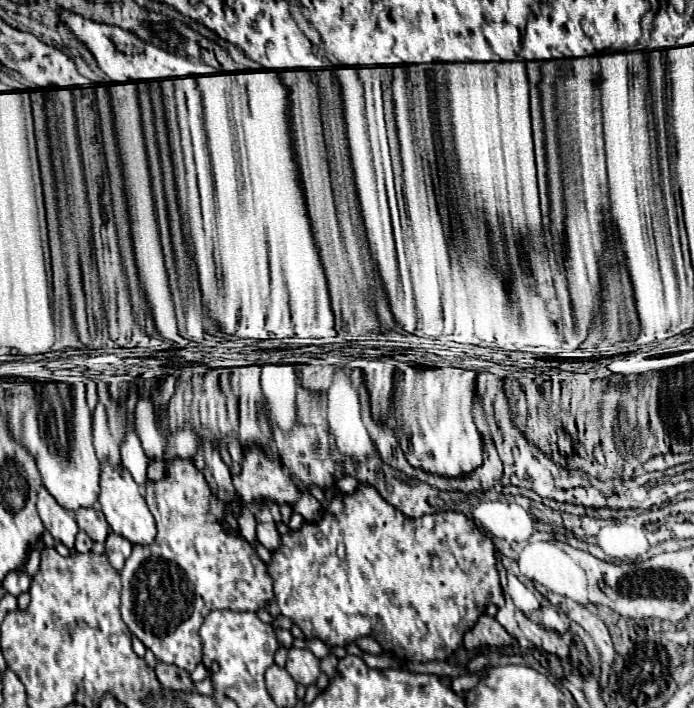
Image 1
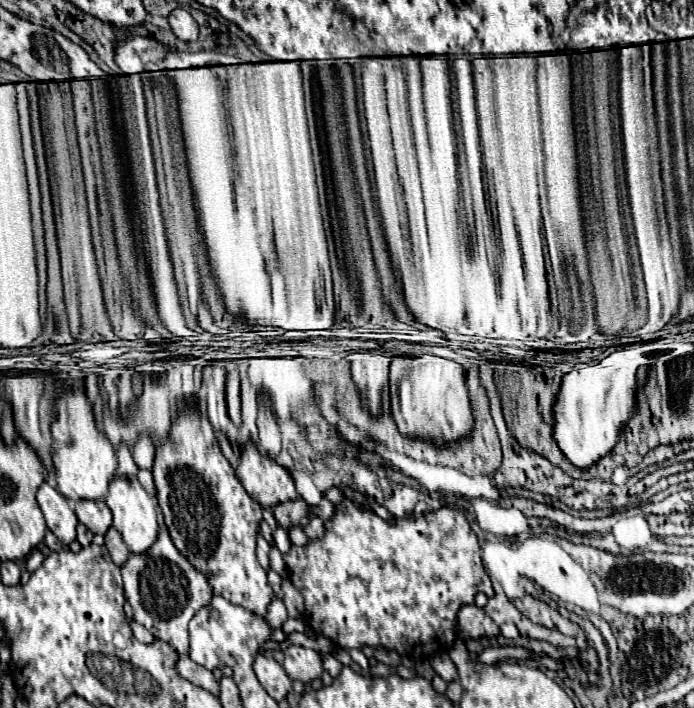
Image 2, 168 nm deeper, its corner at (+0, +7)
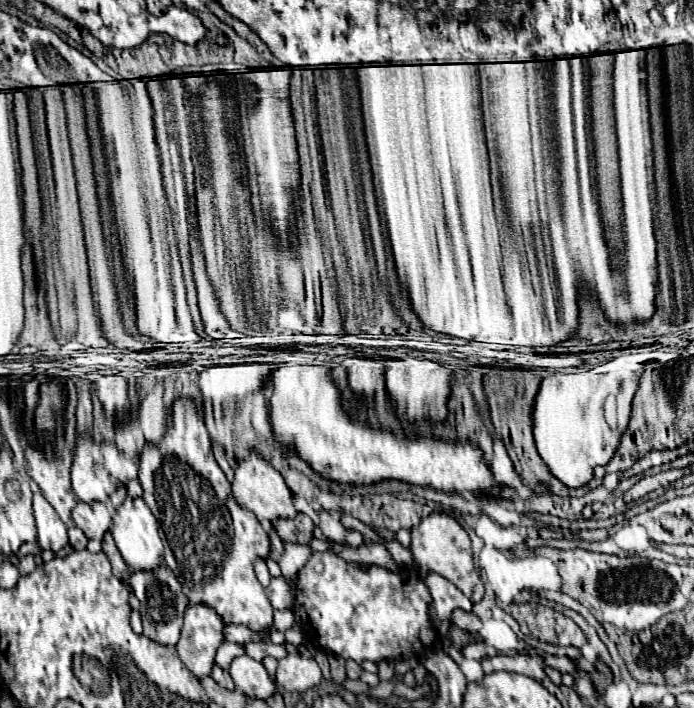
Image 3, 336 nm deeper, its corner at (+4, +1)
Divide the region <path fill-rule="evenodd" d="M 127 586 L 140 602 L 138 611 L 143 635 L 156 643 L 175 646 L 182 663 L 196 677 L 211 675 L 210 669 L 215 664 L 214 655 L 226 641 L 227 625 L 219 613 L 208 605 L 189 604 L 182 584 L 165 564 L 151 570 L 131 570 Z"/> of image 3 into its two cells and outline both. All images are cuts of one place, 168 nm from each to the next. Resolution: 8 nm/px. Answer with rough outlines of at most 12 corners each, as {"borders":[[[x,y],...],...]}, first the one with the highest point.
{"borders":[[[172,569],[131,570],[143,635],[177,645],[189,599]],[[189,604],[175,648],[196,677],[206,677],[226,641],[219,613]]]}

